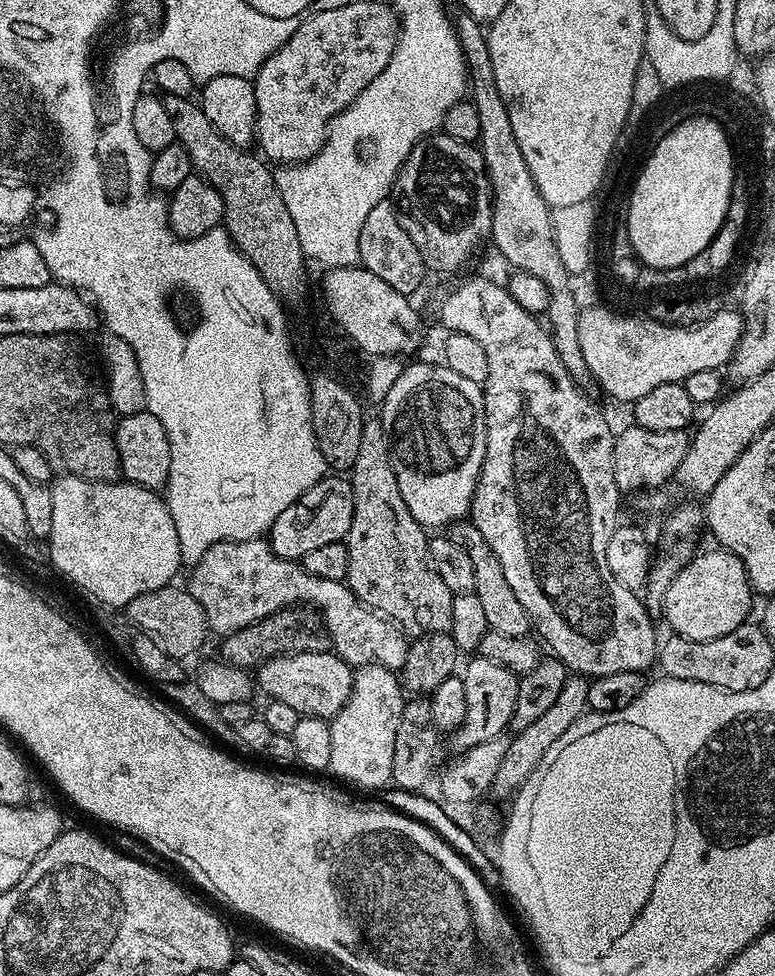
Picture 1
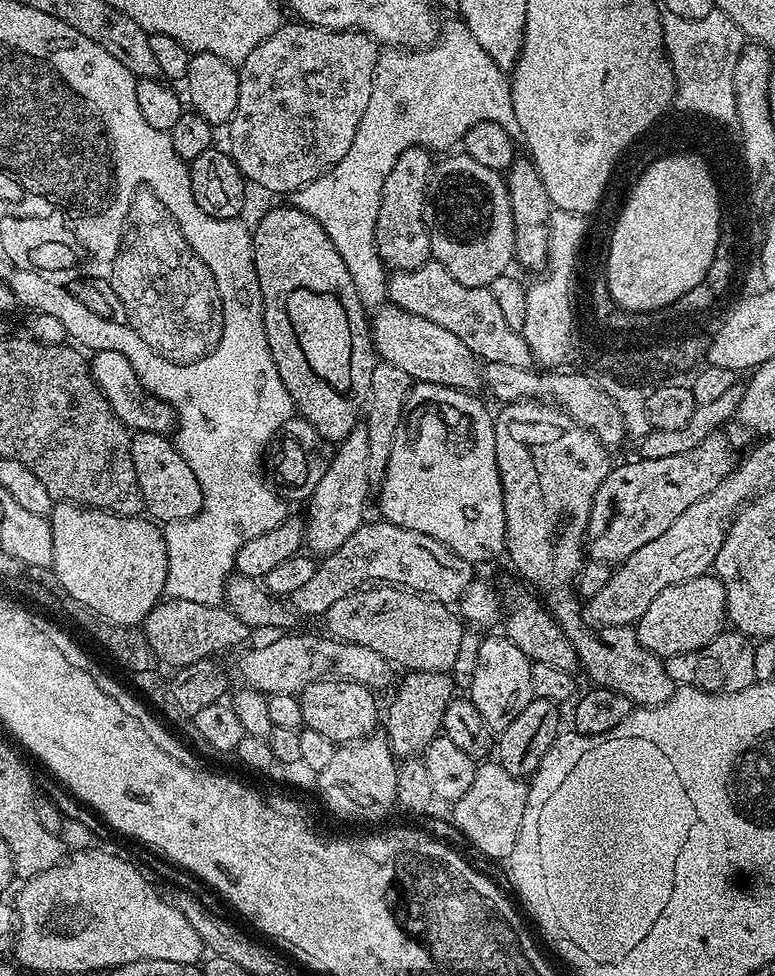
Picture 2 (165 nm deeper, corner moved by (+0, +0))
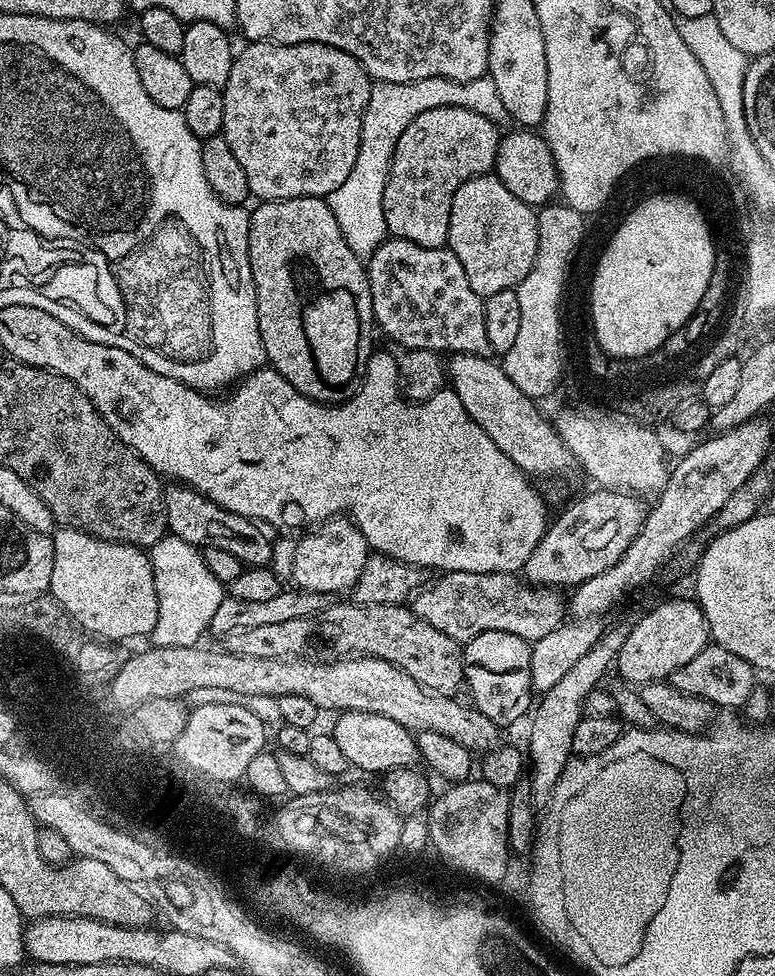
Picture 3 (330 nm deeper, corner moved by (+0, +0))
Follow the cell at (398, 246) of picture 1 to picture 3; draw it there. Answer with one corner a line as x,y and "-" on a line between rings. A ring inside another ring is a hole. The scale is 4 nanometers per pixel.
435,108
418,114
402,138
398,138
392,155
392,165
388,171
388,181
384,191
384,213
388,236
398,240
409,240
418,246
442,248
448,243
448,223
450,222
450,202
456,187
472,176
491,173
496,167
496,151
502,135
497,121
482,118
465,108

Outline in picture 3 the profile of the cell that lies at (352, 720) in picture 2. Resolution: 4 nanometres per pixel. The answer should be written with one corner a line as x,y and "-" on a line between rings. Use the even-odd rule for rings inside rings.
342,712
336,717
336,725
330,733
334,742
346,754
353,769
383,774
395,768
410,768
421,763
416,737
412,732
391,718
369,712

